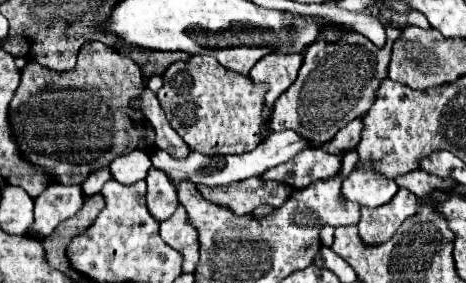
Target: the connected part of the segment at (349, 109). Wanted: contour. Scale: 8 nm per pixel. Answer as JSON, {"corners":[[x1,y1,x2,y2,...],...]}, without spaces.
{"corners":[[385,26,385,32,387,44,381,50,357,32,345,34,337,44,327,44,323,40,311,44,305,50,295,84,291,84,291,88,275,100,269,116,269,128,273,132,279,132,281,128,293,130,305,138,311,148,321,148,333,140,347,122,363,116,363,112,371,108,371,100,375,100,375,88,379,88,381,80,387,76,391,44,401,34,401,30,393,26]]}

